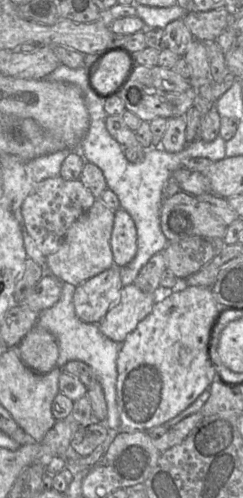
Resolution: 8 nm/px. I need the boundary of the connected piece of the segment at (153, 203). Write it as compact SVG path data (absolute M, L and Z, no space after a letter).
M60 63L59 66L49 73L44 79L50 81L66 82L78 86L82 92L85 105L90 115L90 125L79 147L79 152L85 161L97 165L103 172L107 188L112 190L118 197L120 208L128 212L135 223L137 231L137 251L131 262L120 267L120 277L123 286L134 283L140 269L149 259L158 252L164 250L168 240L160 227L160 209L163 202L163 188L171 174L178 168L183 167L183 161L194 157L204 157L211 161L218 161L226 157L226 141L218 135L212 141L202 139L189 142L179 152L170 153L161 146L149 148L145 151L142 160L138 163L130 162L123 152L123 146L117 142L108 132L105 120L107 114L104 110L104 100L100 99L91 90L87 80L90 68L69 68Z

